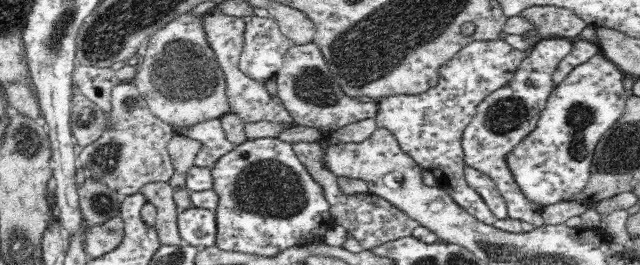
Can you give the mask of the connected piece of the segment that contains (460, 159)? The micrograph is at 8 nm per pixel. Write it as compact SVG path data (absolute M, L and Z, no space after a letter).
M500 38L471 42L439 67L437 86L426 93L399 94L377 102L379 112L374 118L377 128L390 130L401 149L407 151L423 170L433 173L436 186L446 190L455 203L488 225L493 225L496 218L483 197L466 180L462 136L483 99L505 86L527 56L529 51L517 50Z

